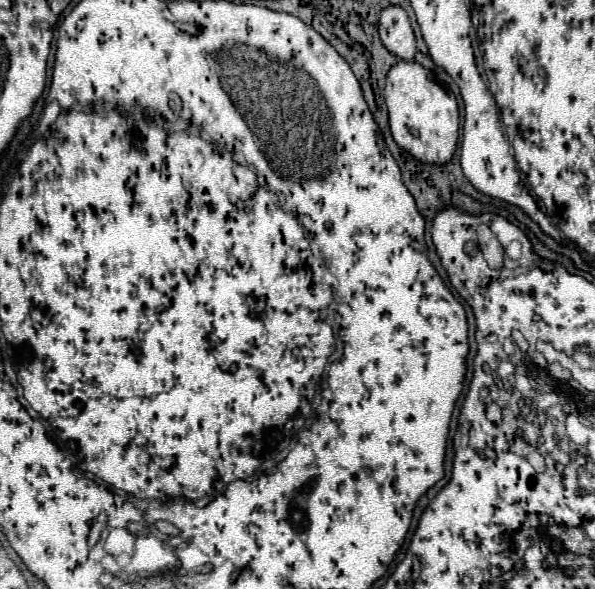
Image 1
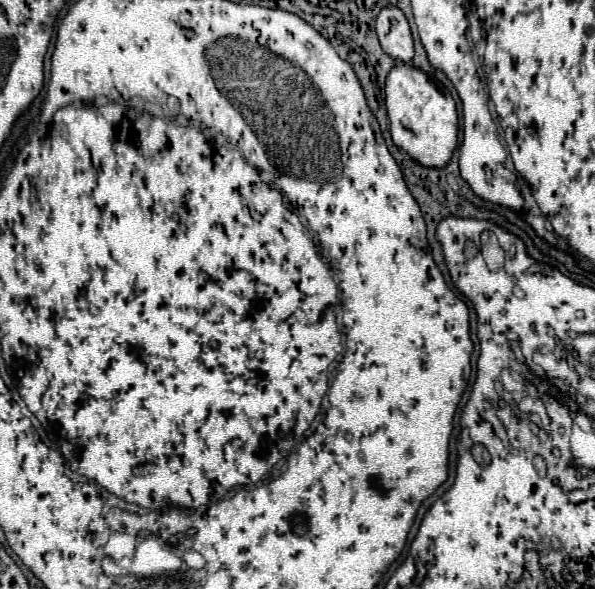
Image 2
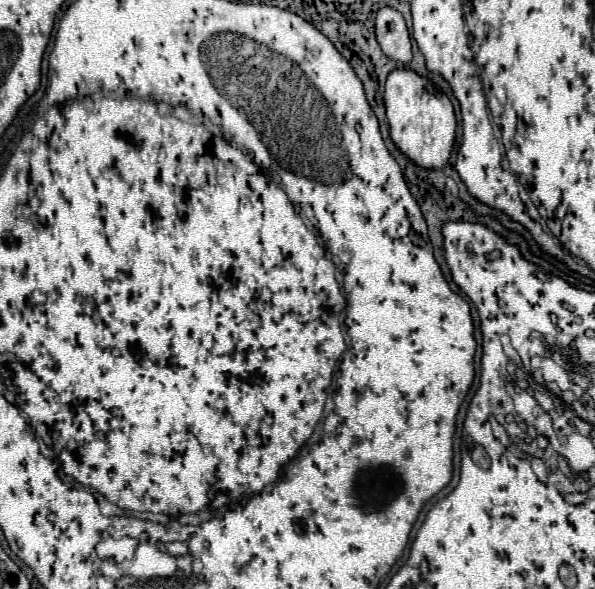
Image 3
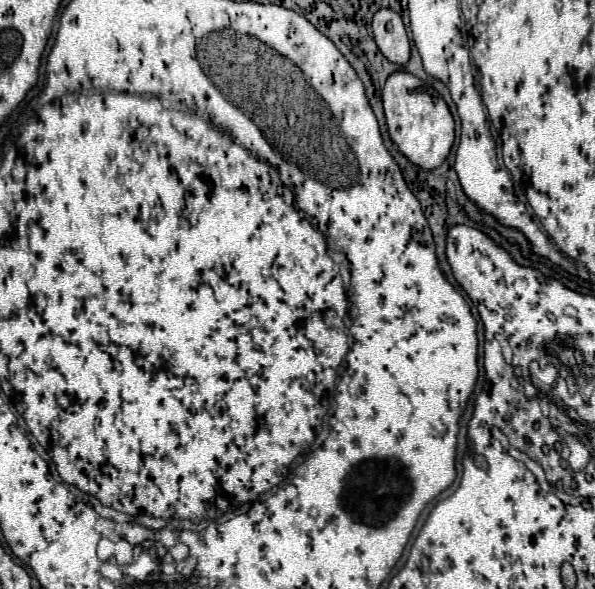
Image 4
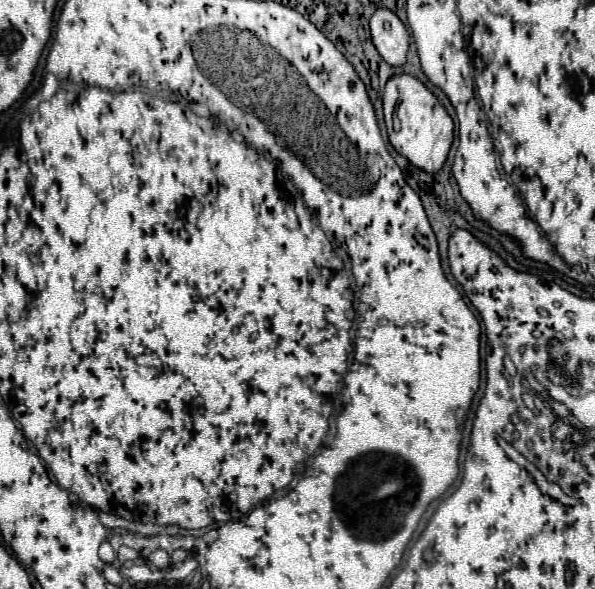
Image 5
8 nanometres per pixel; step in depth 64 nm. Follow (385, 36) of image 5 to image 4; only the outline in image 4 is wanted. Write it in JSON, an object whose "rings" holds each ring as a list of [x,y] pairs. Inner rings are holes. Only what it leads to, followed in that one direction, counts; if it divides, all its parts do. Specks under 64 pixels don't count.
{"rings":[[[380,8],[372,18],[372,32],[380,52],[390,62],[406,66],[410,60],[410,40],[400,14],[390,8]]]}

